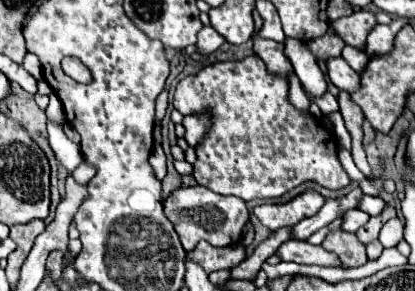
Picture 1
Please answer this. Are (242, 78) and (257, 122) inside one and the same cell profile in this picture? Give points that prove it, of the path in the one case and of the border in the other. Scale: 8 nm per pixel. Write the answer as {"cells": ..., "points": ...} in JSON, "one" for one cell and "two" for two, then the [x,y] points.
{"cells":"one","points":[[256,97],[255,122]]}

